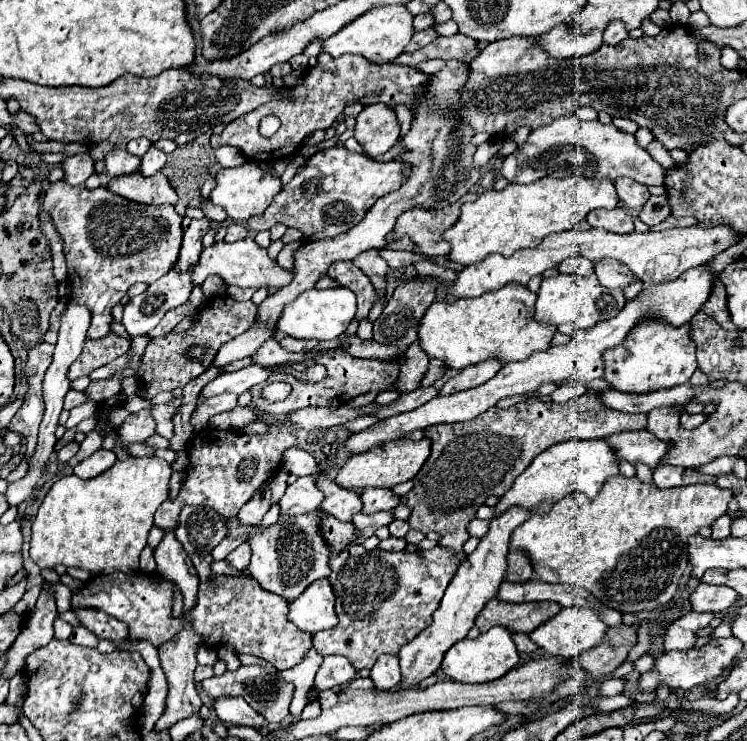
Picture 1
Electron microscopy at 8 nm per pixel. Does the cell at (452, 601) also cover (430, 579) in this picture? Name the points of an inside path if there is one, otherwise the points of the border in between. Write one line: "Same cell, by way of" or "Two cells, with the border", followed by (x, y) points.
Two cells, with the border (414, 640), (424, 629), (427, 629), (432, 624), (433, 614), (440, 606), (440, 601), (442, 601), (448, 583), (456, 574), (462, 561)

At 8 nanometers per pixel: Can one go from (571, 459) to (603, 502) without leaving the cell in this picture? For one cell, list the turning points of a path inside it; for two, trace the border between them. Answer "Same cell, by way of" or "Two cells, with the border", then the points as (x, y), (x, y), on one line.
Two cells, with the border (554, 502), (573, 492), (582, 492), (588, 497), (594, 498), (610, 477), (621, 475)

